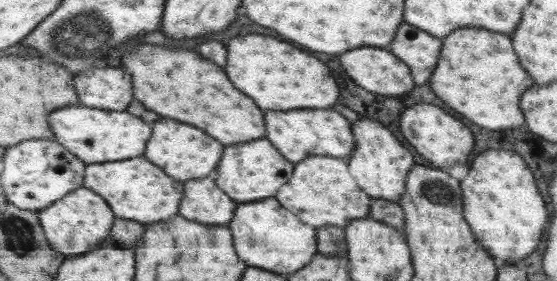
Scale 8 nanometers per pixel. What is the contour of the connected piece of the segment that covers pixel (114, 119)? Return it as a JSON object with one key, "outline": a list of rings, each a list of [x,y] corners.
{"outline":[[[88,105],[67,106],[51,114],[55,139],[67,146],[89,165],[138,158],[147,152],[154,128],[140,115],[128,111],[92,108]]]}

